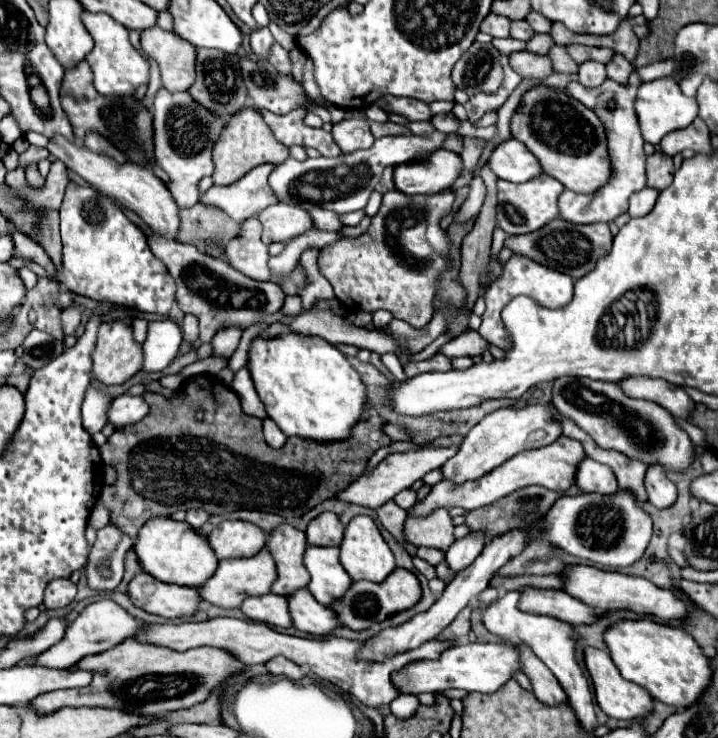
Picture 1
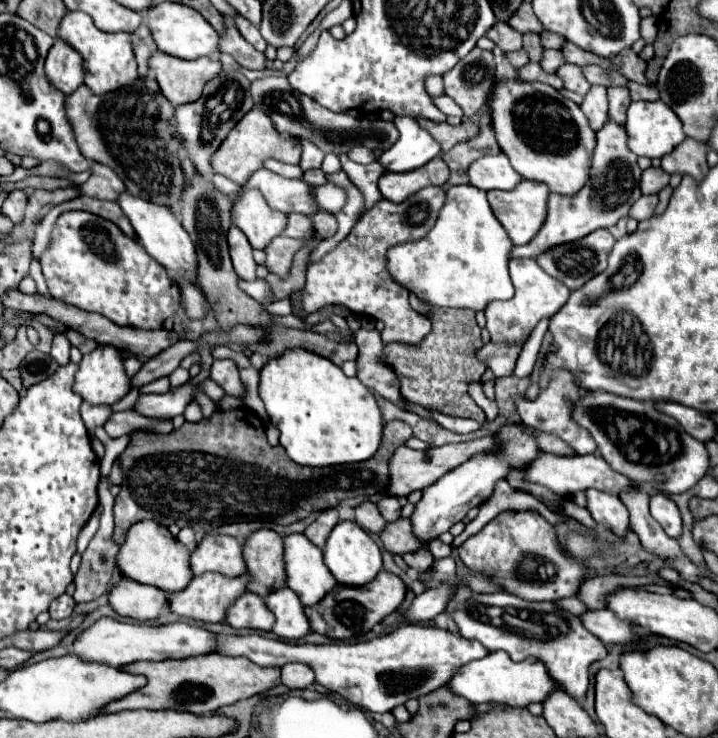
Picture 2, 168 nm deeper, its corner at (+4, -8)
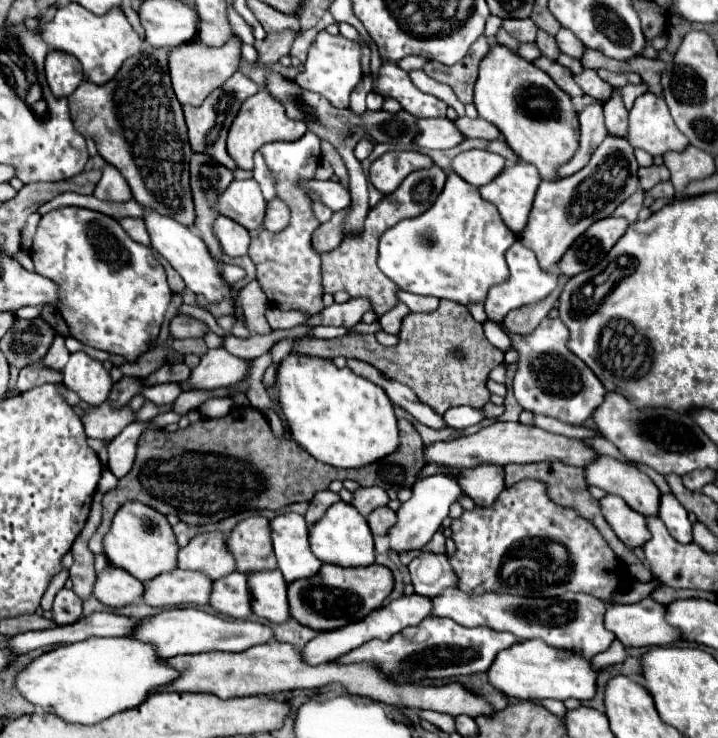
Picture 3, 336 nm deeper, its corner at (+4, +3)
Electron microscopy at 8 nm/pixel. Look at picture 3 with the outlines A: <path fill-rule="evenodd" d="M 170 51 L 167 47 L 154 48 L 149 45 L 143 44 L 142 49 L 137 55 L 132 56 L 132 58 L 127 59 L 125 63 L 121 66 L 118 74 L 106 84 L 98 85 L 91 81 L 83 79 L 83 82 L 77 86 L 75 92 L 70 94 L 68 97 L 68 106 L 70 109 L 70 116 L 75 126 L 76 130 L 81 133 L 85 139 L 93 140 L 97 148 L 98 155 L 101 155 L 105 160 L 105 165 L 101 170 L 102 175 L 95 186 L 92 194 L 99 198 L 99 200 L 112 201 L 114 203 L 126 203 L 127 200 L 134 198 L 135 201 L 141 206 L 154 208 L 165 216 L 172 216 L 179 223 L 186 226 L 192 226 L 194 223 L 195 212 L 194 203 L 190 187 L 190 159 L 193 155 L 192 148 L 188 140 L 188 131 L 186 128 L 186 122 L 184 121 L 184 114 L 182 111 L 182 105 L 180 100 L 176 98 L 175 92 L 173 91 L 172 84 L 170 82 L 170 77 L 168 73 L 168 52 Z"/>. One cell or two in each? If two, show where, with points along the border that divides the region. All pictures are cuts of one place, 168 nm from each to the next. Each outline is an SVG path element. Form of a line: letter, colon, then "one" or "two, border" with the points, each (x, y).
A: two, border (106, 163), (110, 163), (128, 183), (133, 197)

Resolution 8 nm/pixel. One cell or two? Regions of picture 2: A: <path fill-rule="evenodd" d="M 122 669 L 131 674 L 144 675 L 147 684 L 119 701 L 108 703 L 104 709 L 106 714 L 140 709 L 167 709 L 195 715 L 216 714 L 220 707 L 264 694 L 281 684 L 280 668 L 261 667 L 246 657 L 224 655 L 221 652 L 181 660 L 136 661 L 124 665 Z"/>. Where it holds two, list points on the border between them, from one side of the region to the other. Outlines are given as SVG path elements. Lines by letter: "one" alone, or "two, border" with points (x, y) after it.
A: one

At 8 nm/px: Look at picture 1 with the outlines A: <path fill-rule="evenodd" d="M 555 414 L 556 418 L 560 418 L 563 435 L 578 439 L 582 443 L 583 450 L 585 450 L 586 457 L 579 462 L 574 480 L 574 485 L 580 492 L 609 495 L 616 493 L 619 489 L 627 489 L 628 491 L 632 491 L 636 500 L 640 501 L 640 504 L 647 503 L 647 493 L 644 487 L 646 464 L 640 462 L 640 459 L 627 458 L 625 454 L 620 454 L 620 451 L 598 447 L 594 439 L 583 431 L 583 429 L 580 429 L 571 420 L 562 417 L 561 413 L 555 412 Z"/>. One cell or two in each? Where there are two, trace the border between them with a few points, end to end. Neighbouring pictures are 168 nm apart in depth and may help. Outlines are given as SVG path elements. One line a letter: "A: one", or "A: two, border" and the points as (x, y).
A: two, border (586, 456), (606, 464), (616, 478), (619, 488)

